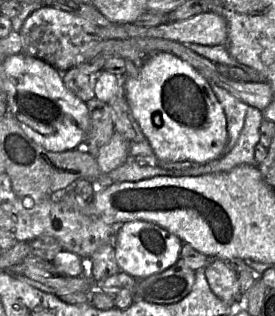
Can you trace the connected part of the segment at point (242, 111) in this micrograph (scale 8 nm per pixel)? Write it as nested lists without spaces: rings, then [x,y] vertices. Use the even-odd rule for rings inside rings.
[[[206,80],[221,104],[226,117],[228,141],[223,151],[223,155],[225,155],[237,143],[244,126],[245,116],[249,105],[234,97],[227,90],[217,85],[213,80]]]

